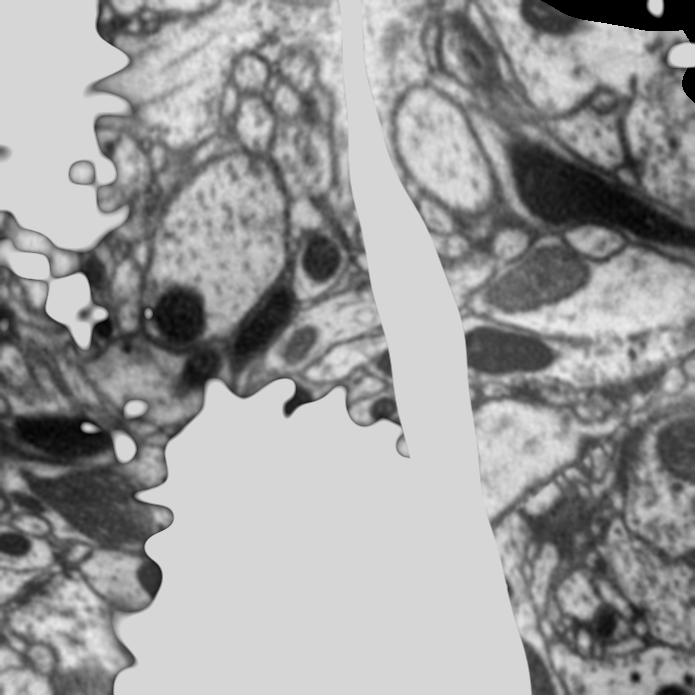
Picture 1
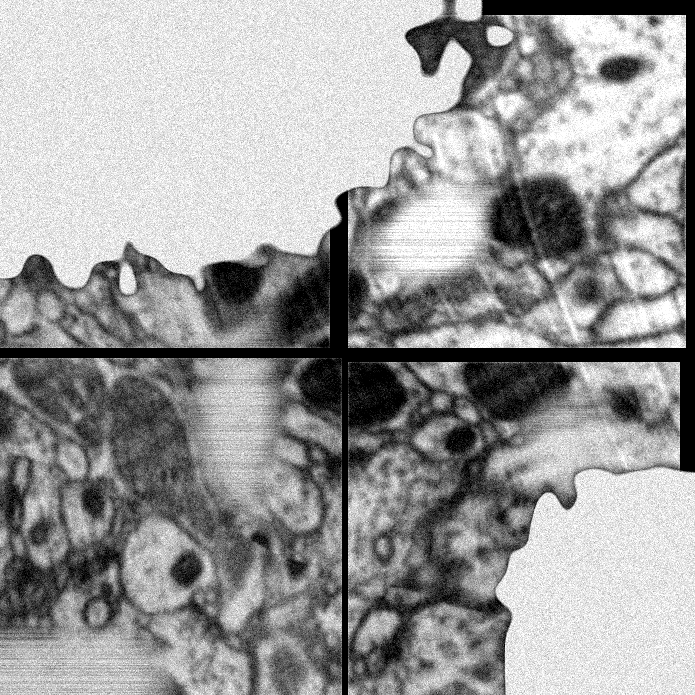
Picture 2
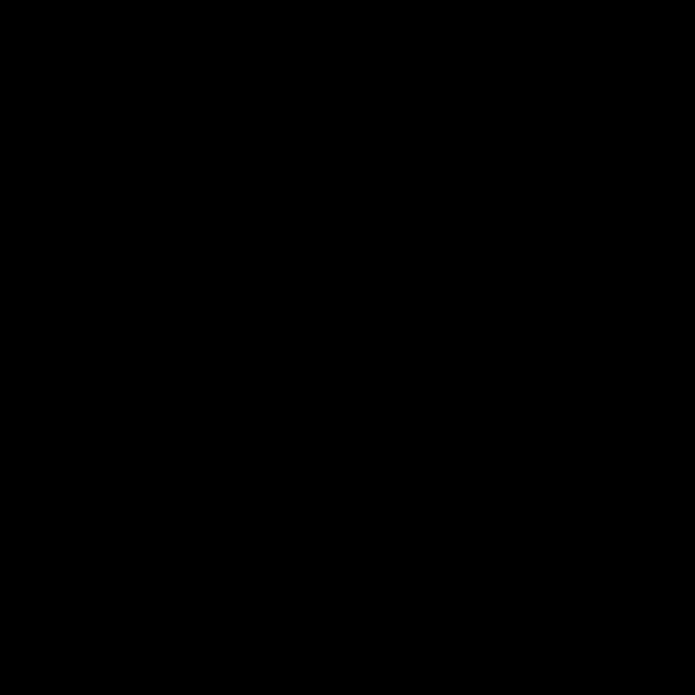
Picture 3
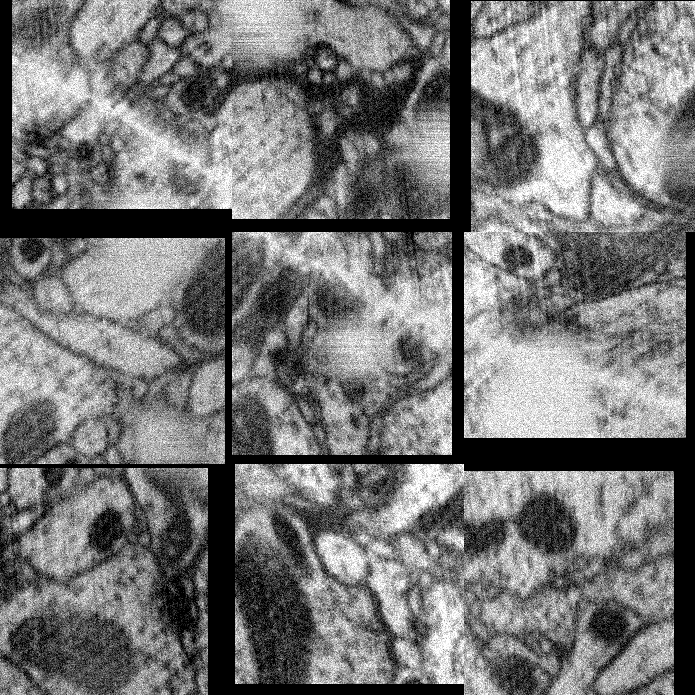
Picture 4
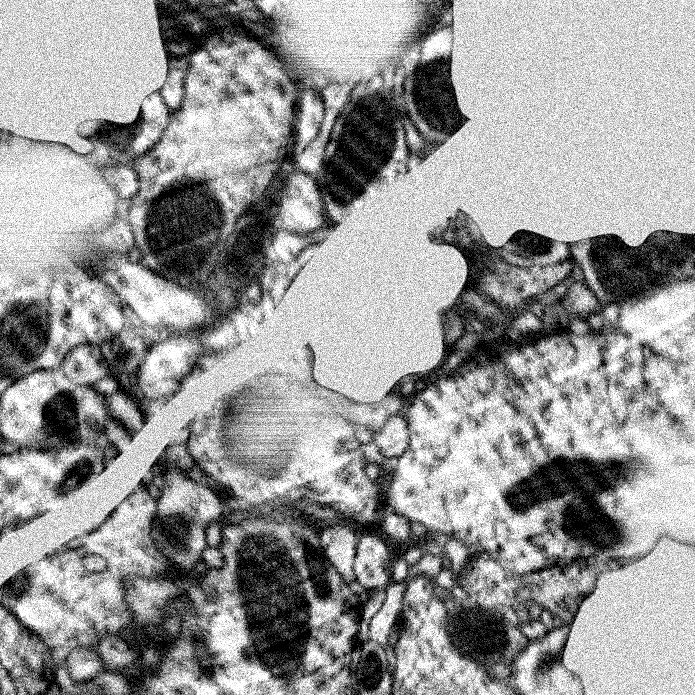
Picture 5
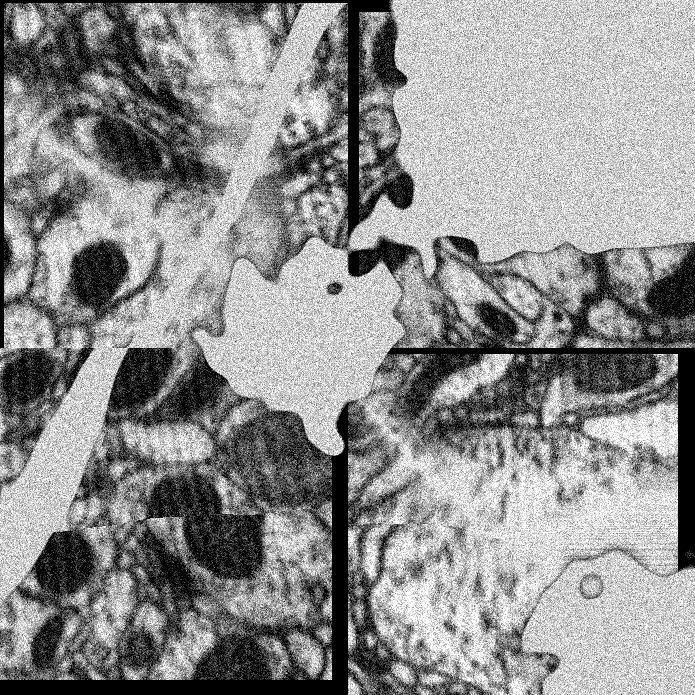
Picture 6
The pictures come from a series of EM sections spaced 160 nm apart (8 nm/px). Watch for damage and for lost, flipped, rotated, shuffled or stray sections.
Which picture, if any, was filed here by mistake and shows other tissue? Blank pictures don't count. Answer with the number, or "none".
none

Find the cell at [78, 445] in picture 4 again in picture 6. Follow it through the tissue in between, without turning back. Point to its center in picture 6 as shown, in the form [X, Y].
[5, 462]

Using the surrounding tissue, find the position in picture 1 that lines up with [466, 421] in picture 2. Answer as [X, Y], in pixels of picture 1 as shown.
[371, 400]

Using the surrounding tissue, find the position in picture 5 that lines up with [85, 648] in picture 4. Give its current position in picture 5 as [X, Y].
[81, 585]

